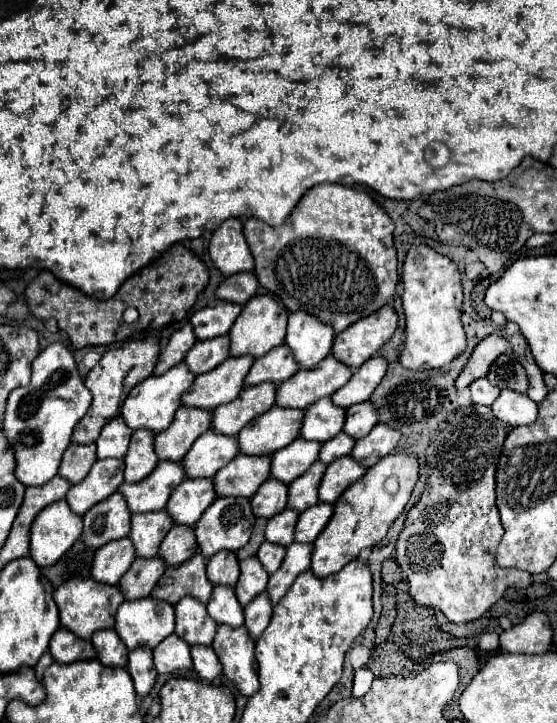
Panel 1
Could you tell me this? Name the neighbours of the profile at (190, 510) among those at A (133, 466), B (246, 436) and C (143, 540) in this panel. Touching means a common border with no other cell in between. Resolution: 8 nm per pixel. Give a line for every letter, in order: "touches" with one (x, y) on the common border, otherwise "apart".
A: apart
B: apart
C: touches (170, 515)

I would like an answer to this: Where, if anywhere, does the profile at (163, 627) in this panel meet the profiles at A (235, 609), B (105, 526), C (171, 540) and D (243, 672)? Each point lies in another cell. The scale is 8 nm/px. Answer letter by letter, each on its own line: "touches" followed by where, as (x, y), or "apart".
A: apart
B: apart
C: apart
D: apart

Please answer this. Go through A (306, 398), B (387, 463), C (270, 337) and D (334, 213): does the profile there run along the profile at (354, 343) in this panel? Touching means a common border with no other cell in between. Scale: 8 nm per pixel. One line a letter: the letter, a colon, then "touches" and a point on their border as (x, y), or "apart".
A: touches (341, 361)
B: apart
C: apart
D: touches (363, 316)

